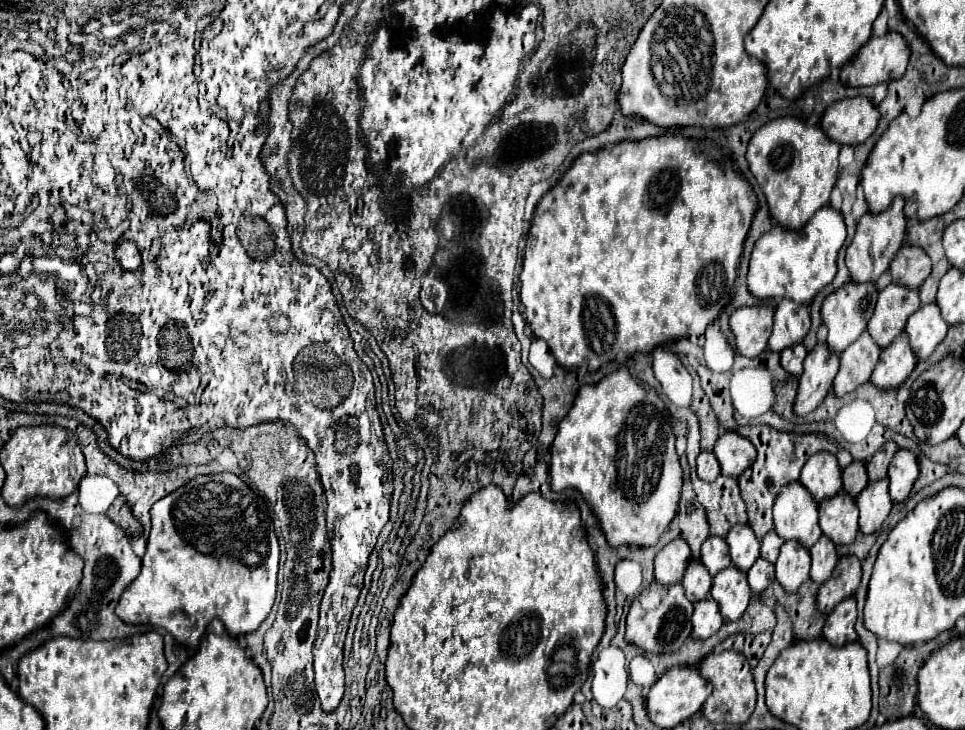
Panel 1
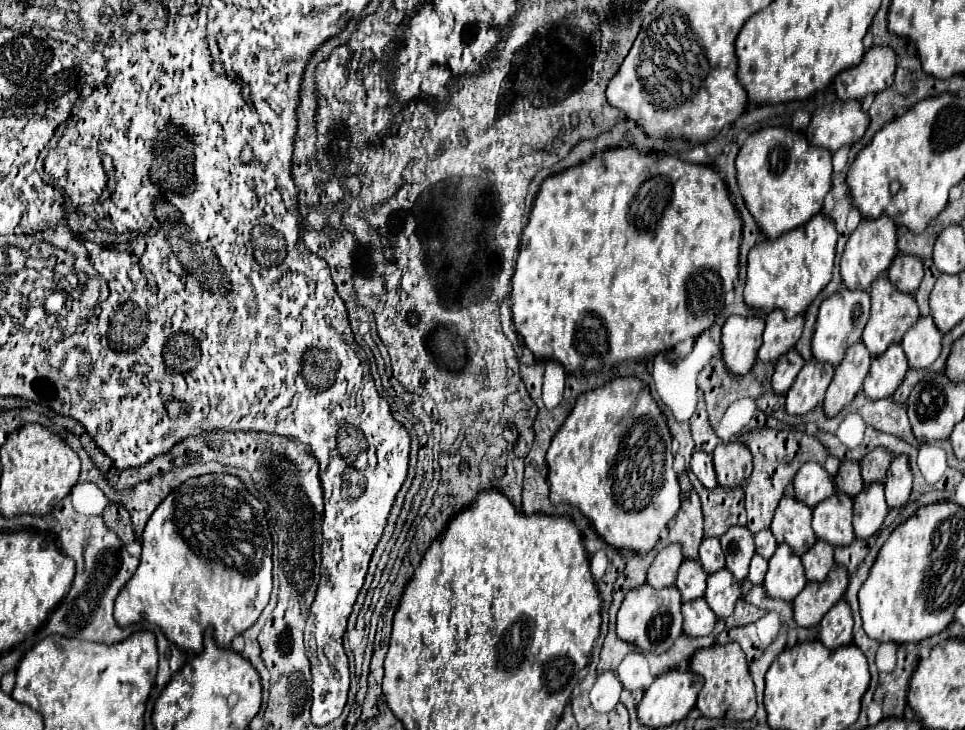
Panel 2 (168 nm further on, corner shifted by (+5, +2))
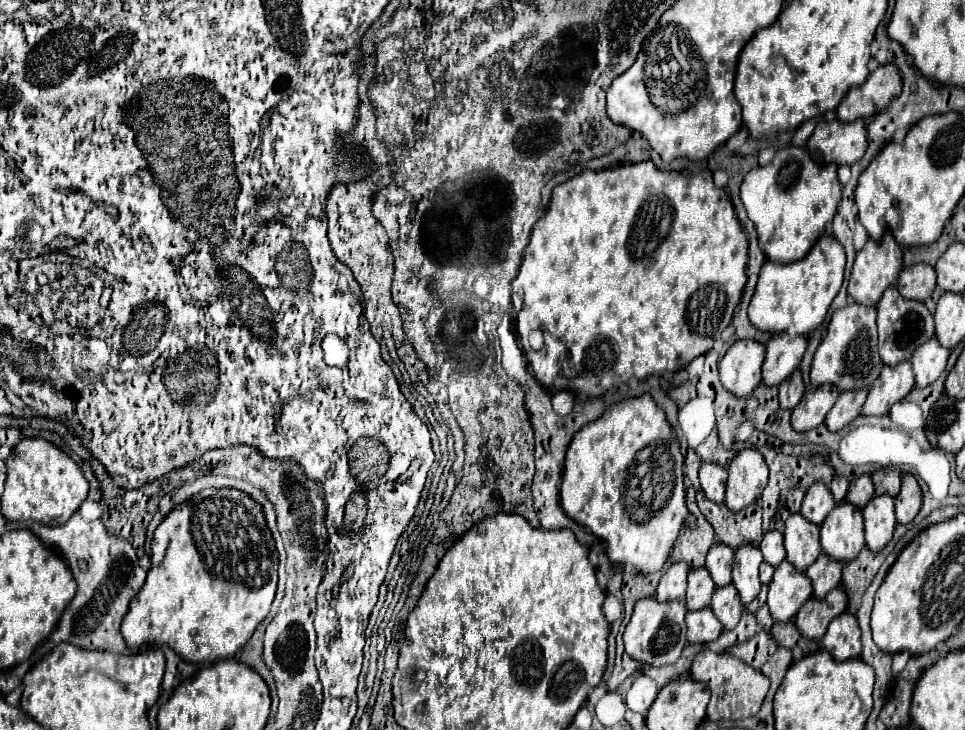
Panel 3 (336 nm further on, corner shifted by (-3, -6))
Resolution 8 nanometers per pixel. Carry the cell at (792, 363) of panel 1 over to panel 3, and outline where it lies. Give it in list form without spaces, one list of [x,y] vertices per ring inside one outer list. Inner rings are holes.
[[[795,370],[795,372],[779,386],[779,404],[781,404],[781,408],[793,410],[793,408],[799,404],[801,396],[803,396],[803,390],[805,390],[805,386],[803,386],[803,380],[801,380],[801,372]]]

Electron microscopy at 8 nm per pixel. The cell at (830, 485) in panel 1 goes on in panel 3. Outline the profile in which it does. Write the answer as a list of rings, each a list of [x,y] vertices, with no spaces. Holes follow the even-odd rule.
[[[813,484],[803,498],[801,514],[813,524],[821,524],[833,508],[835,508],[835,500],[831,490],[825,488],[825,484]]]

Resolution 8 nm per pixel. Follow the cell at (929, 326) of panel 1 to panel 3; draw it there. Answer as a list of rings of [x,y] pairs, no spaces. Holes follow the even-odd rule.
[[[935,336],[929,342],[925,342],[921,348],[917,348],[917,352],[911,358],[915,384],[929,386],[933,380],[937,380],[947,366],[947,358],[949,358],[949,350],[943,348]]]

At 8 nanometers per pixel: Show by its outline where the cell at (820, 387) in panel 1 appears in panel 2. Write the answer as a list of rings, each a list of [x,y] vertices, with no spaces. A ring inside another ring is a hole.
[[[817,360],[805,362],[801,372],[797,374],[793,386],[787,396],[787,412],[789,414],[807,414],[815,406],[819,406],[825,398],[825,390],[833,378],[833,366]]]

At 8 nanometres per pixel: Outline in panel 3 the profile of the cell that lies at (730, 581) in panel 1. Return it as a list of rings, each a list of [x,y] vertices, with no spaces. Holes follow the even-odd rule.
[[[733,584],[717,588],[713,594],[711,610],[717,616],[717,620],[723,624],[725,630],[733,630],[741,618],[741,612],[743,612],[743,604],[737,596],[737,588]]]

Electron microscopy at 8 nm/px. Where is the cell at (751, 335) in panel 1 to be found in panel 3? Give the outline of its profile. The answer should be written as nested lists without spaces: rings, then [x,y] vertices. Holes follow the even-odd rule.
[[[737,340],[719,362],[721,384],[737,398],[747,398],[761,382],[765,346],[755,340]]]

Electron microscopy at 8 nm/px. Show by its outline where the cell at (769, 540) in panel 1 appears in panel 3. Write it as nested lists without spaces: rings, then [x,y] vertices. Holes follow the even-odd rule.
[[[769,530],[763,536],[763,542],[759,544],[759,550],[763,554],[763,558],[773,564],[779,566],[785,560],[785,548],[783,548],[783,534],[777,530]]]

